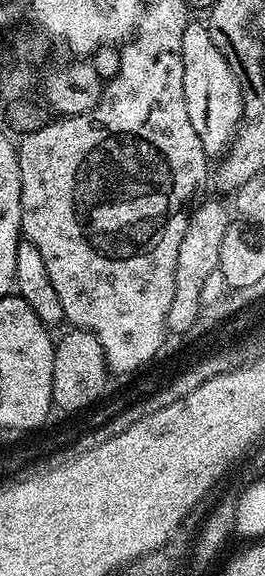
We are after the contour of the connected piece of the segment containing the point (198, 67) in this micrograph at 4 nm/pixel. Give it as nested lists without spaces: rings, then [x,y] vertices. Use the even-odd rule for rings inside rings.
[[[188,21],[185,36],[181,36],[181,60],[185,64],[185,108],[189,108],[189,120],[197,136],[201,136],[203,151],[208,156],[219,156],[231,145],[235,127],[243,114],[243,97],[233,76],[233,68],[217,52],[217,44],[209,36],[202,21]]]

